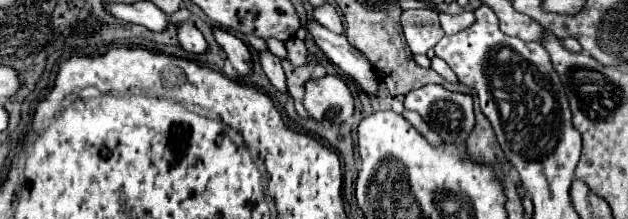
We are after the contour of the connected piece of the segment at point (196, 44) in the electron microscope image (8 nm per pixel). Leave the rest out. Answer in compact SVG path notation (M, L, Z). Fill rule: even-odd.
M189 20L177 24L177 40L179 40L181 48L187 52L195 52L195 54L207 52L207 42L205 42L203 34Z

